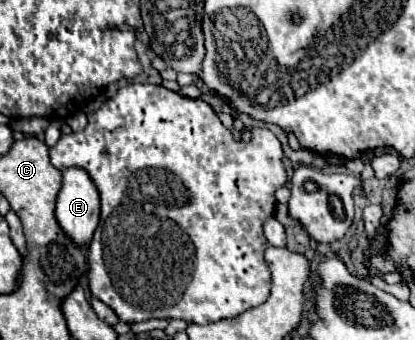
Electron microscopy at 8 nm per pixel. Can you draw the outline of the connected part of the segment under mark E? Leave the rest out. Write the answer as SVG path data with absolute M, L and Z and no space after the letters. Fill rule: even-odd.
M81 168L63 170L63 184L55 206L57 224L75 244L85 246L99 224L99 194L91 178Z

